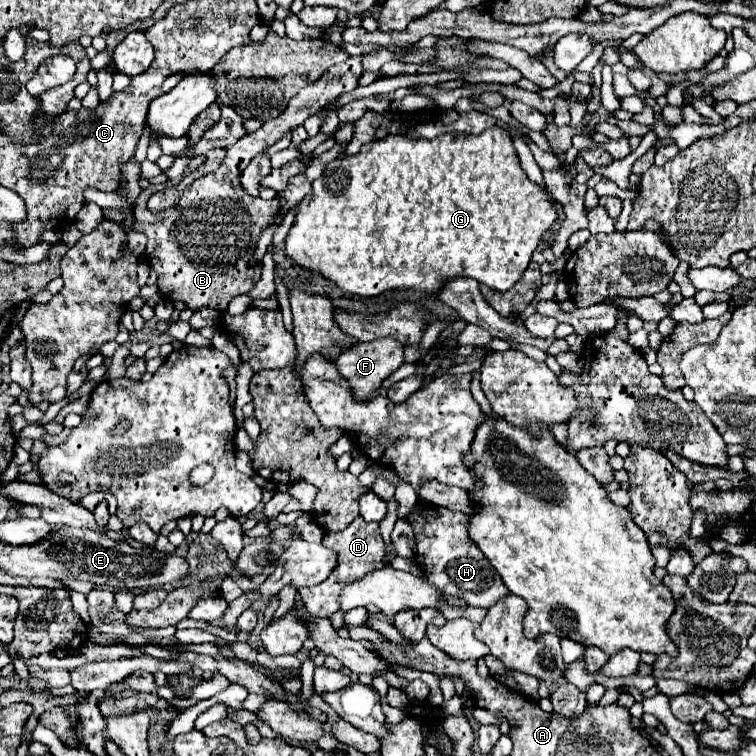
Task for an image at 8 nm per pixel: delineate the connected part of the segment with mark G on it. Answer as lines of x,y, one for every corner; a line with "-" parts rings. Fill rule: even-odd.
492,126
476,136
440,134
432,140
426,140
426,138
412,140
404,134
388,134
382,140
374,140
374,142
364,144
358,154
342,156
342,158
330,162
326,166
324,174
312,184
312,188
314,188
312,194
308,194
298,204
294,226
290,228
290,232
286,236
286,254
296,264
310,268
310,270
318,270
324,278
336,282
346,294
358,294
358,296
378,296
378,294
384,294
386,290
394,290
394,288
416,288
416,290
436,292
444,280
450,280
456,276
470,276
470,278
474,278
474,280
478,280
494,290
500,290
500,292
508,290
508,288
512,288
514,282
520,280
526,266
530,264
532,252
536,250
540,236
558,218
558,212
554,208
550,192
544,186
540,188
536,182
528,180
526,172
520,166
520,160
518,160
518,154
516,154
516,148
512,144
510,134
500,126

